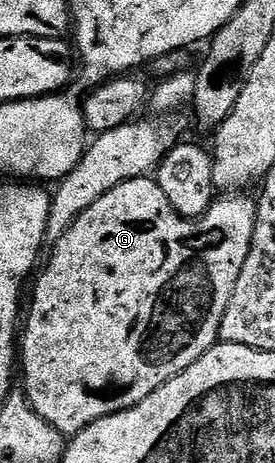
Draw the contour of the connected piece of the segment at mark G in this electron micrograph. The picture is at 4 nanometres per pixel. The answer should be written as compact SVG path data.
M147 175L145 177L137 177L131 181L120 183L120 187L112 187L112 191L108 191L108 195L104 195L100 199L96 199L96 203L92 203L92 207L88 207L88 211L84 211L84 215L80 215L80 219L76 219L76 223L72 223L70 230L63 235L61 239L53 242L52 249L54 254L50 257L50 262L46 265L46 270L42 274L39 272L38 286L34 289L34 298L29 298L28 309L30 305L30 314L25 314L24 328L20 333L20 381L24 386L24 392L27 400L30 401L30 406L45 420L48 424L53 425L54 429L63 435L73 435L75 433L83 433L88 426L96 423L105 417L111 417L117 413L124 413L126 410L136 407L144 399L148 399L148 395L152 395L164 383L168 383L176 375L180 375L188 367L192 367L192 363L196 363L201 359L208 350L213 349L216 342L219 340L218 332L220 331L220 323L224 319L224 311L228 307L228 303L232 299L232 291L236 291L236 279L240 279L240 271L244 271L244 259L248 259L248 251L250 250L250 243L252 241L252 231L256 225L256 211L258 210L257 204L253 200L249 201L246 195L239 196L235 199L230 195L222 195L215 200L211 205L210 210L197 219L185 219L170 206L168 199L164 199L164 191L160 191L157 180L153 176Z

